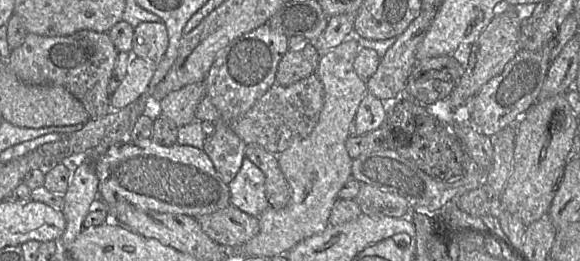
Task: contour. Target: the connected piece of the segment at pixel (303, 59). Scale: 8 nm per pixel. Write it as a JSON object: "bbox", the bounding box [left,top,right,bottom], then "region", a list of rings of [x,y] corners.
{"bbox":[275,41,320,86],"region":[[[310,41],[298,50],[288,49],[279,62],[275,83],[289,86],[316,73],[320,56],[314,43]]]}

